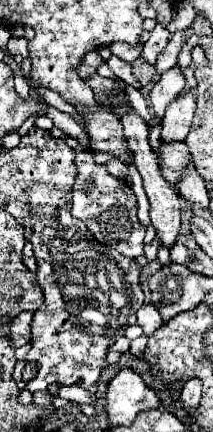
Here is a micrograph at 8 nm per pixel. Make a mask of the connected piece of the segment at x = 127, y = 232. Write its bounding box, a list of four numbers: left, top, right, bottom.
[71,149,145,259]

